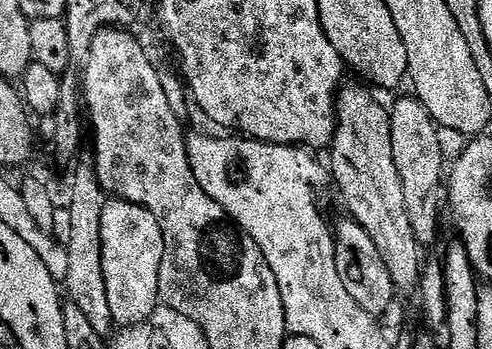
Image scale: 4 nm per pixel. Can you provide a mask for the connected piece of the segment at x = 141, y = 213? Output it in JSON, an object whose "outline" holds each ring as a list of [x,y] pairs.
{"outline":[[[121,198],[106,200],[101,209],[101,264],[111,317],[120,328],[145,322],[161,306],[159,274],[165,251],[161,226],[149,209]]]}

